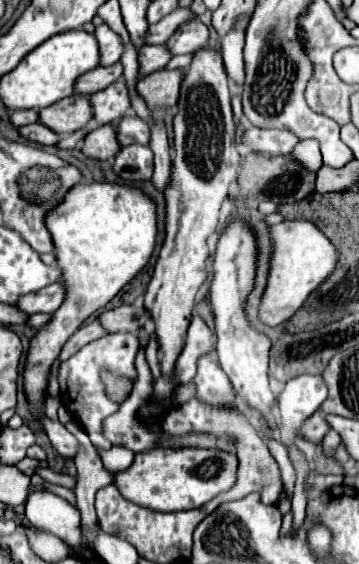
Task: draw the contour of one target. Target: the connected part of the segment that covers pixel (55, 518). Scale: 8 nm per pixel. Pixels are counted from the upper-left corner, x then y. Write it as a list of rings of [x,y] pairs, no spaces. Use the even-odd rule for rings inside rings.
[[[33,492],[27,500],[25,516],[31,524],[63,538],[71,548],[81,542],[81,516],[77,508],[73,508],[67,500],[59,498],[53,492]]]

